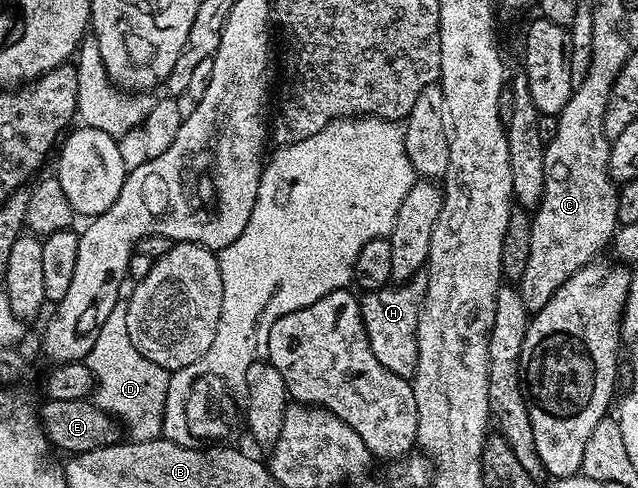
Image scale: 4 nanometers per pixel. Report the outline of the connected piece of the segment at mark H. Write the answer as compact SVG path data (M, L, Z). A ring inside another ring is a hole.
M421 270L407 282L396 282L374 292L364 292L359 297L362 322L374 358L378 358L386 370L405 378L412 377L418 366L418 314L426 298L427 285L428 273Z

